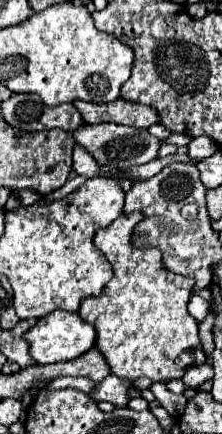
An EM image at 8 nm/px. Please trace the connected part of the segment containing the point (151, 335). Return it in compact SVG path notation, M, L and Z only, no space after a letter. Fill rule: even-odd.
M130 213L120 215L110 227L98 229L94 235L94 245L102 251L102 255L112 263L114 277L106 283L104 291L98 297L86 297L80 305L80 317L96 327L96 347L106 357L110 369L114 375L122 379L138 379L138 377L150 377L154 381L166 381L166 379L182 379L182 375L194 367L206 363L206 353L202 349L200 337L198 337L198 323L188 313L186 305L192 295L194 281L188 277L176 275L168 271L162 263L162 253L156 247L144 247L136 249L132 245L132 231L134 227L144 219L142 213Z

